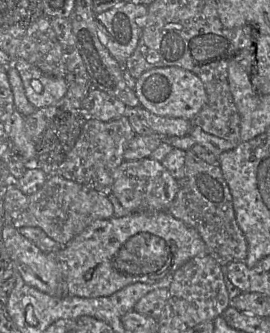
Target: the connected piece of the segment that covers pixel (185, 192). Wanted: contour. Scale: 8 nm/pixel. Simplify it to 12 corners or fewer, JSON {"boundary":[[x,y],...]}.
{"boundary":[[186,151],[167,211],[199,233],[221,267],[245,262],[218,164]]}

